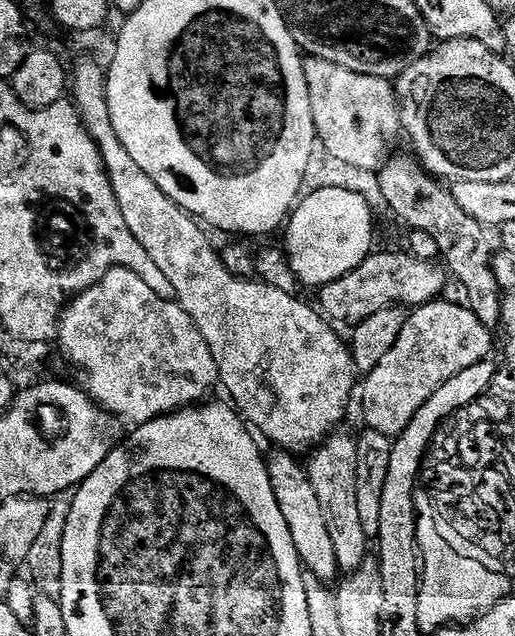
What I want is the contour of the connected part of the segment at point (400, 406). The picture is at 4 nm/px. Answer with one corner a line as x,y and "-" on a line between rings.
439,298
415,307
407,315
404,330
400,330
400,338
396,338
396,346
392,346
392,350
380,358
380,366
376,366
376,370
365,373
366,385
360,388
362,412
366,415
365,427
396,438
410,425
420,406
424,406
424,402
428,402
428,398
432,398
432,394
436,394
436,390
440,390
448,378
456,378
460,370
468,370
468,366
476,366
491,355
489,352
494,340
490,336
493,336
491,329
486,328
465,303
450,305
446,298

